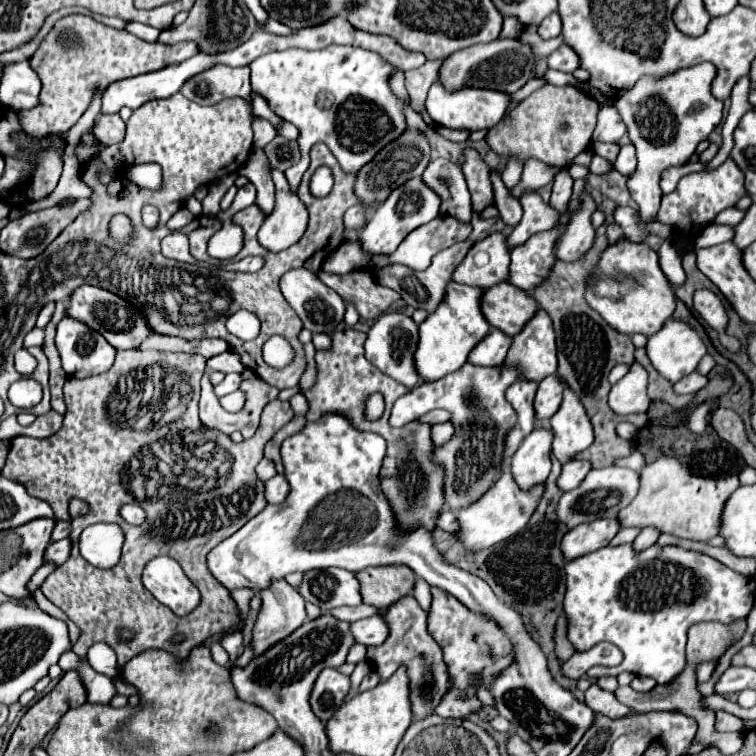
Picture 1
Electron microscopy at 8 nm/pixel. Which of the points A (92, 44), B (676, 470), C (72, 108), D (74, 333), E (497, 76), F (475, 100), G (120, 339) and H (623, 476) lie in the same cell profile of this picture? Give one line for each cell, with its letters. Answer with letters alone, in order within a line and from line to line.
A C
B
D
E
F
G
H

